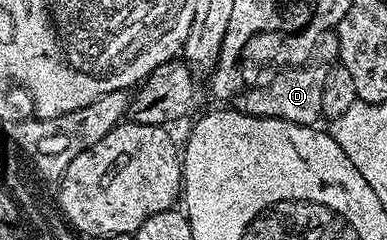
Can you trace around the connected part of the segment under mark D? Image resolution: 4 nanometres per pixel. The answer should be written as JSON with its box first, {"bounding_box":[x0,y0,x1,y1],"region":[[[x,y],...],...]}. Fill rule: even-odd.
{"bounding_box":[233,31,339,126],"region":[[[328,31],[319,37],[318,46],[313,54],[313,60],[298,67],[287,67],[272,79],[268,85],[256,83],[244,88],[235,94],[233,98],[234,108],[245,115],[254,117],[272,117],[298,125],[314,126],[315,120],[323,117],[321,111],[321,91],[325,87],[325,75],[329,63],[334,62],[339,56],[338,32]]]}

